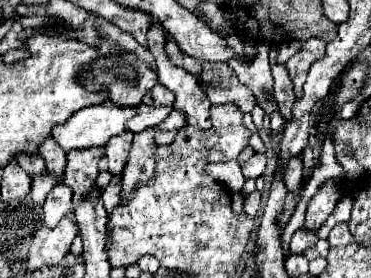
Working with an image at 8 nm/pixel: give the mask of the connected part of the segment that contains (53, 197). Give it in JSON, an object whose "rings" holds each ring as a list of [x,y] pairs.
{"rings":[[[58,183],[46,197],[46,203],[44,203],[44,223],[48,227],[56,227],[60,223],[60,219],[72,211],[72,195],[74,191],[64,185],[64,183]]]}

